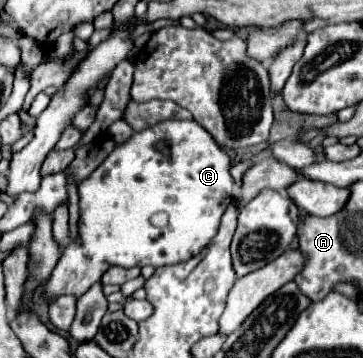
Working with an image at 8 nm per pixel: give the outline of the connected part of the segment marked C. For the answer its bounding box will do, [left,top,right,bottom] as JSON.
[78,121,232,267]

